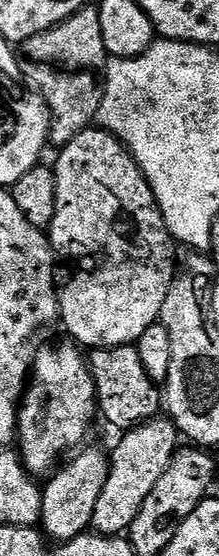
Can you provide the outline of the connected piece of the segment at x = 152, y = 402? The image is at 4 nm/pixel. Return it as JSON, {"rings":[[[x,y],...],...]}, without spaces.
{"rings":[[[124,345],[114,349],[94,349],[87,357],[93,370],[93,382],[97,388],[97,408],[109,425],[120,431],[128,431],[154,420],[163,409],[163,393],[158,382],[152,381],[139,359],[136,345]]]}

